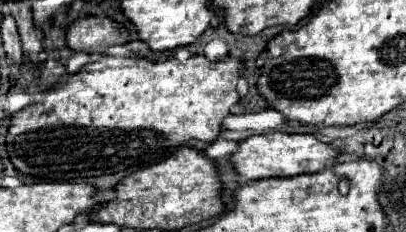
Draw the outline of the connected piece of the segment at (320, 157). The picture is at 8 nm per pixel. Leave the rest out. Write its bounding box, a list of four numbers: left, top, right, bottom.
[229,131,339,179]

